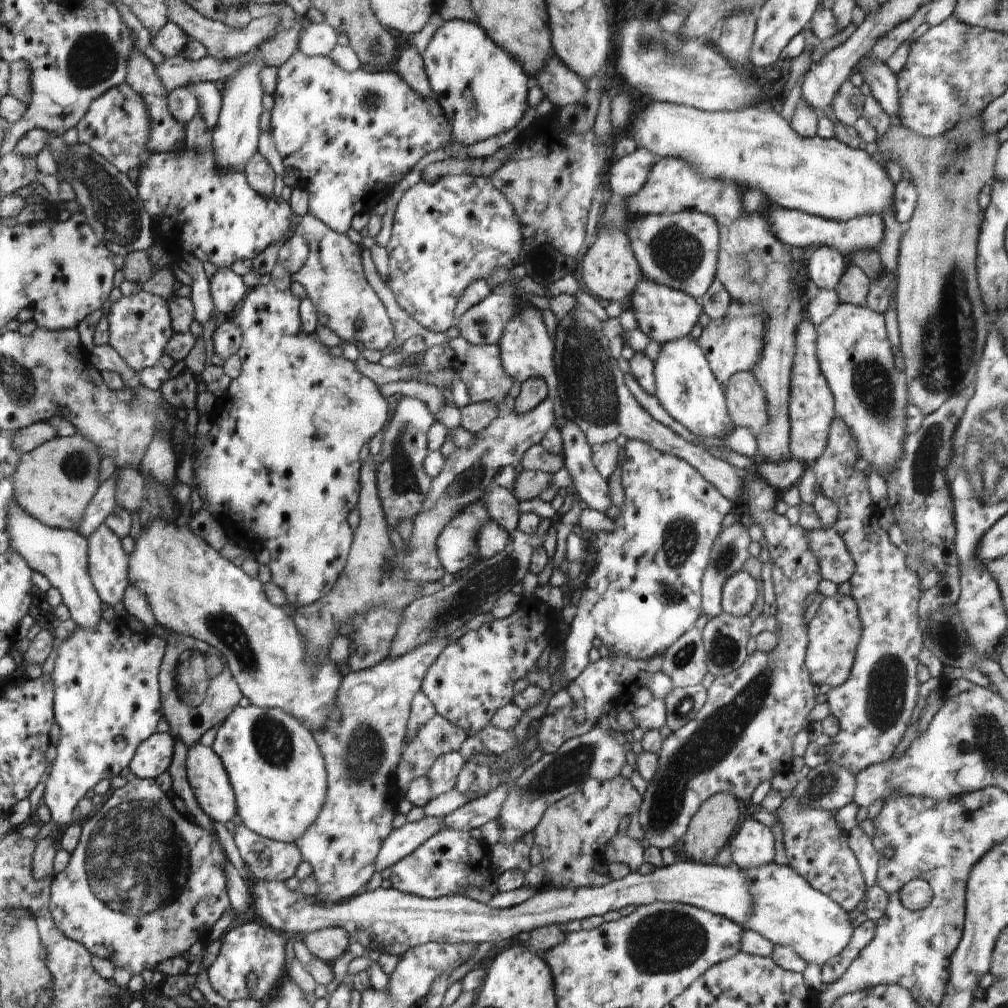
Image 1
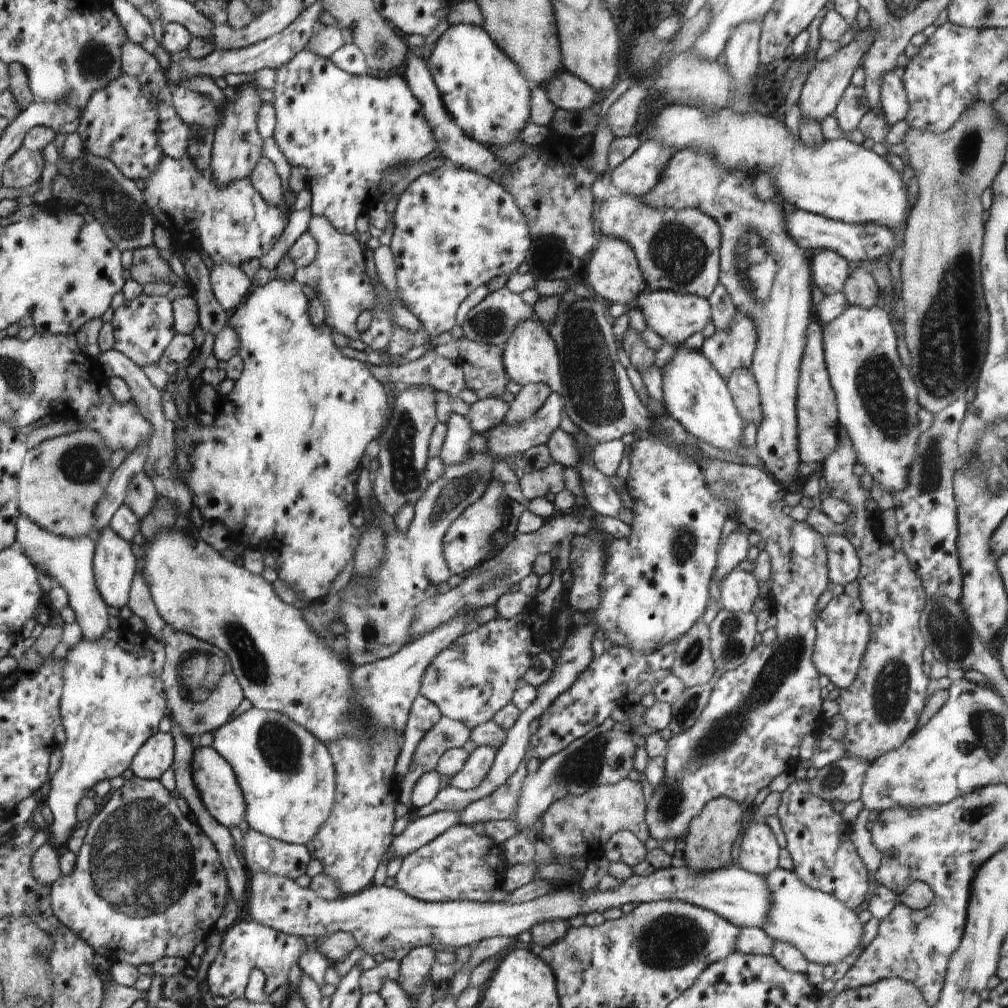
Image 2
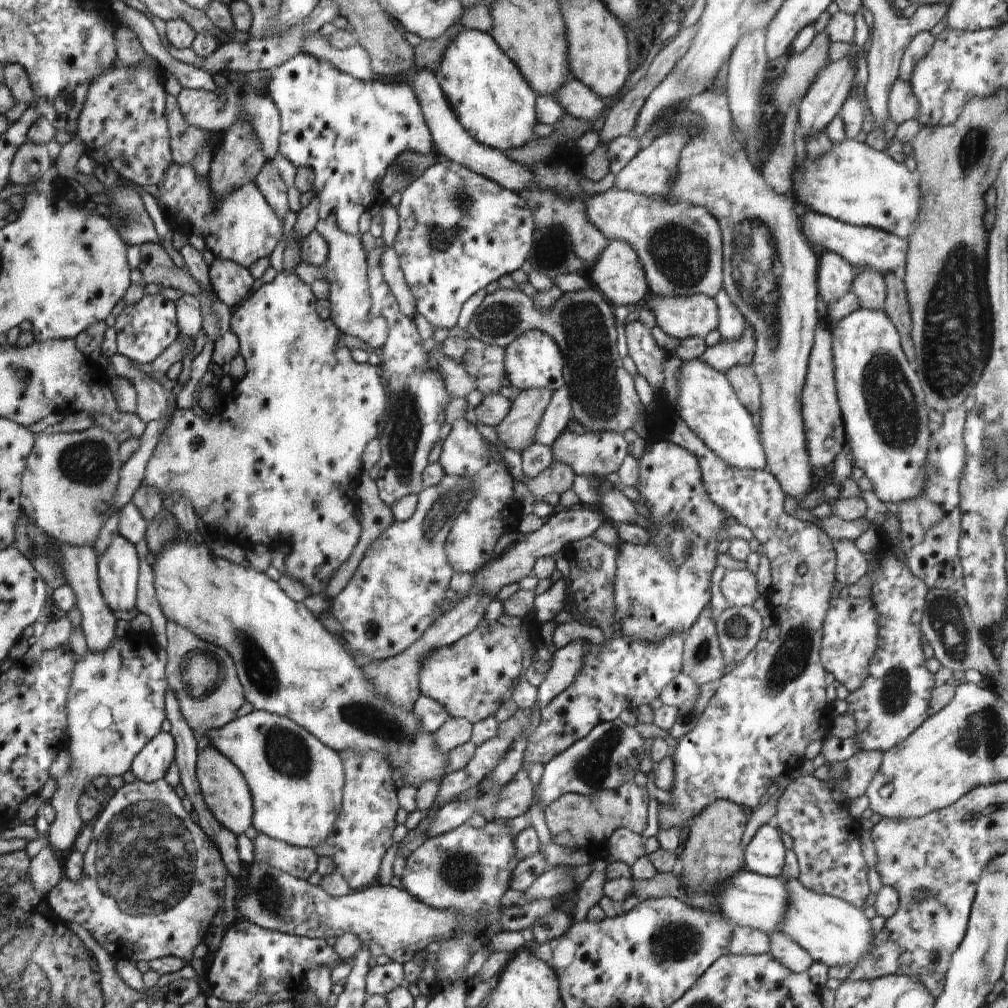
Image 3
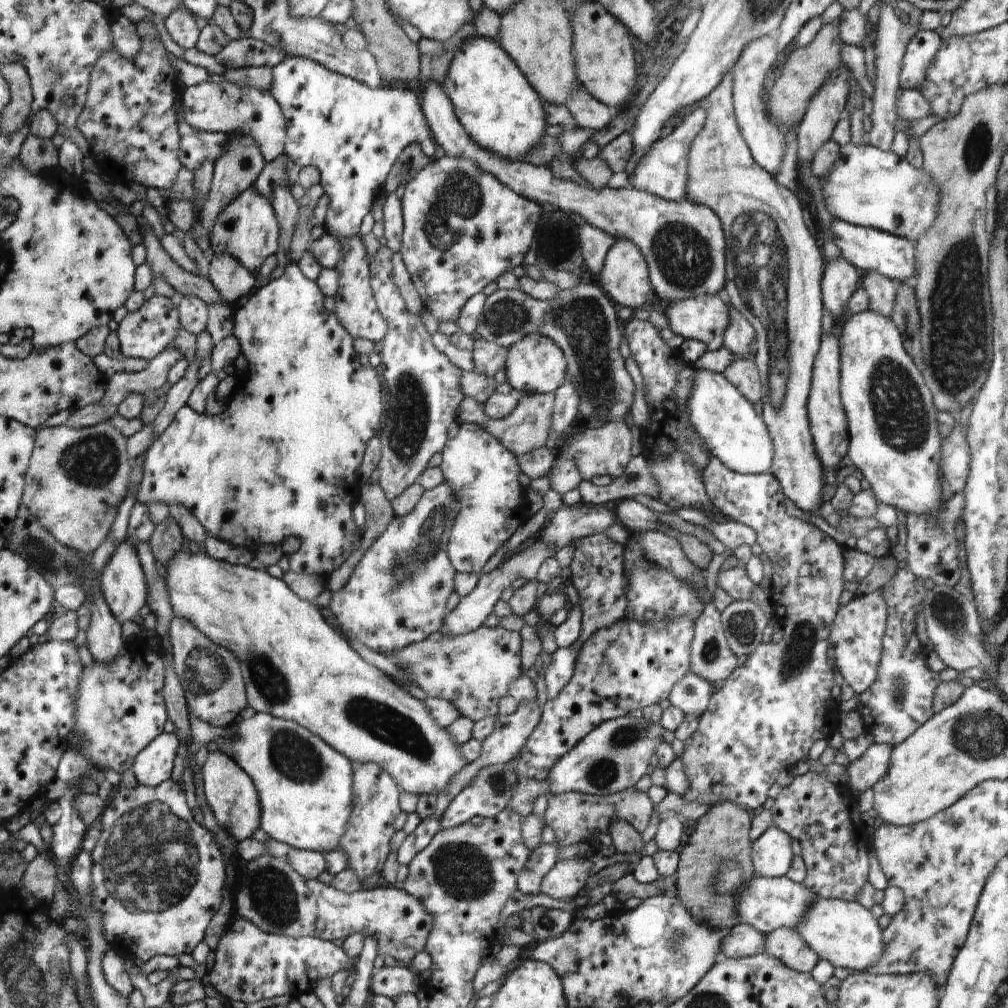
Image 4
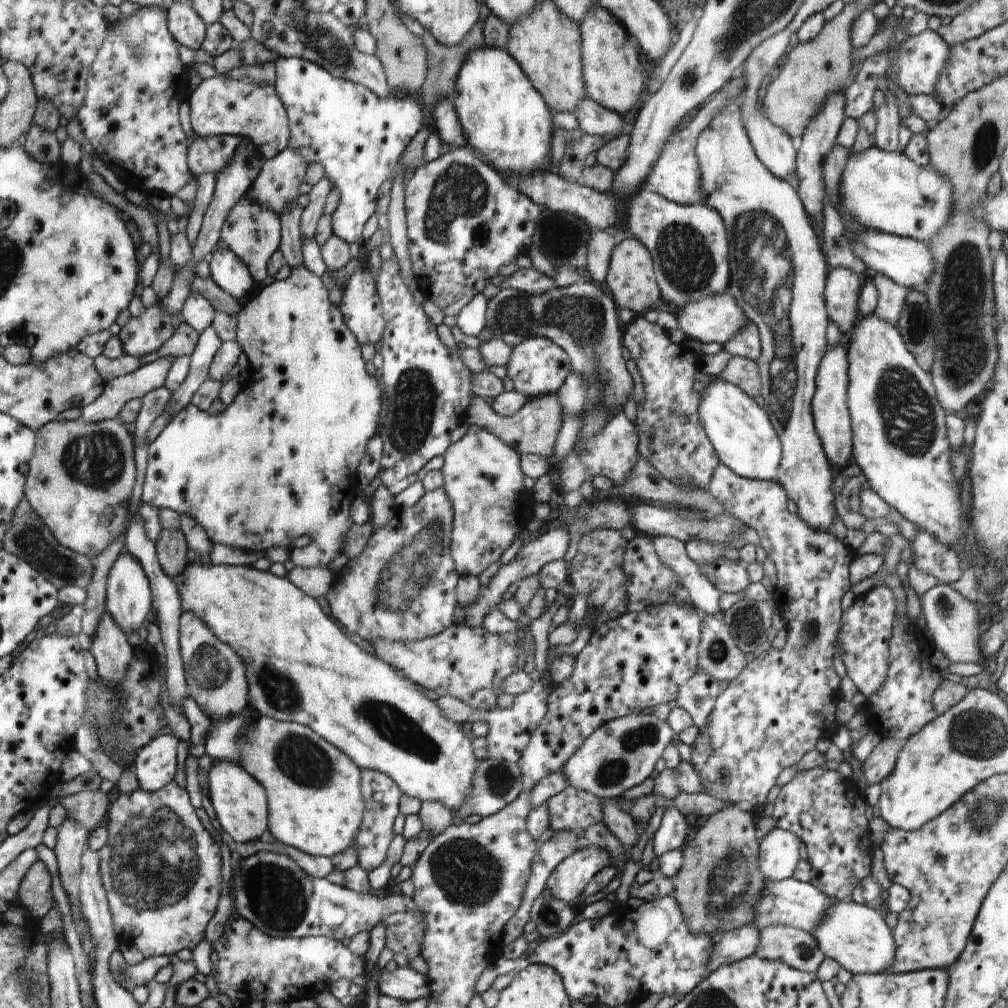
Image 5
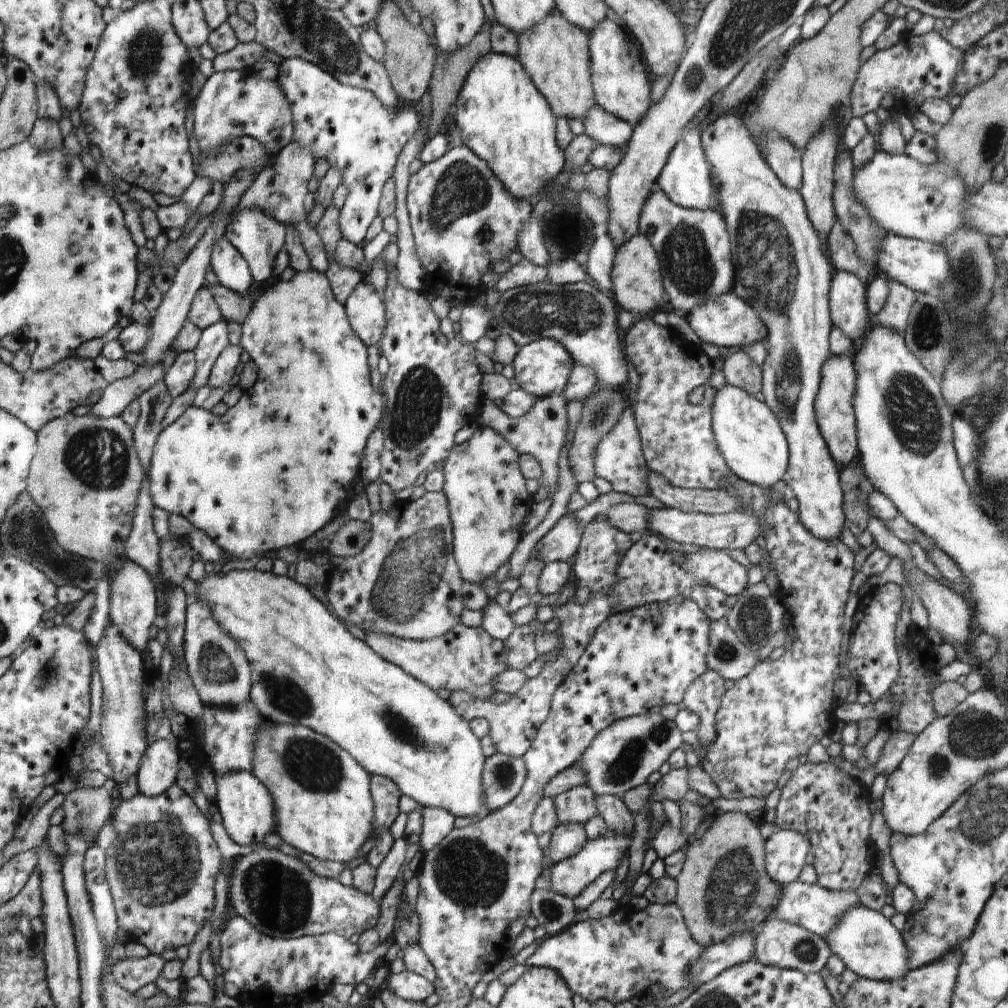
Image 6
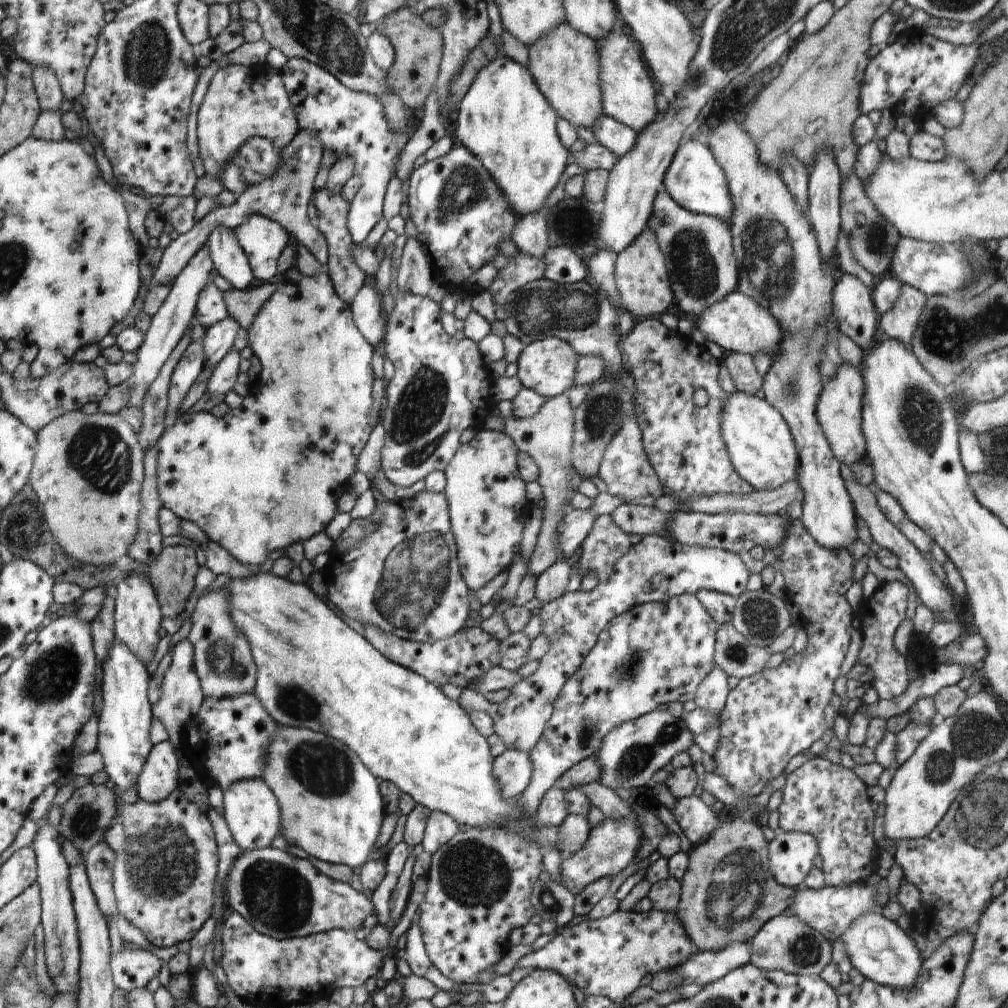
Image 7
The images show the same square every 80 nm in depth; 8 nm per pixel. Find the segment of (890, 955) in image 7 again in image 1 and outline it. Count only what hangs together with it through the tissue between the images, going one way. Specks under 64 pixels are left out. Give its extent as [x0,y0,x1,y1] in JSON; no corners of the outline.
[740,861,854,967]

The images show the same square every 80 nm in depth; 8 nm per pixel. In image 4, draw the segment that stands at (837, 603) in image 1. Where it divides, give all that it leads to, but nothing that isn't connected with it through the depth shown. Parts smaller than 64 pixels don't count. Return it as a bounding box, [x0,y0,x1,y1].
[827,590,887,695]

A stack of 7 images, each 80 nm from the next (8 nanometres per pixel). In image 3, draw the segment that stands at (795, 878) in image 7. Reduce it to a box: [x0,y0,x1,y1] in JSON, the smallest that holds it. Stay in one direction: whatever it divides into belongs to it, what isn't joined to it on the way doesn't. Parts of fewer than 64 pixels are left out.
[743,826,786,877]

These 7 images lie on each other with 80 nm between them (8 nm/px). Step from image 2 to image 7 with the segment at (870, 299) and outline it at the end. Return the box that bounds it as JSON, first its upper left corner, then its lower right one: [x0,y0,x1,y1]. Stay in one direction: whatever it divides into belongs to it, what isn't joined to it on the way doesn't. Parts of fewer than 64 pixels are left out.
[880,285,928,351]

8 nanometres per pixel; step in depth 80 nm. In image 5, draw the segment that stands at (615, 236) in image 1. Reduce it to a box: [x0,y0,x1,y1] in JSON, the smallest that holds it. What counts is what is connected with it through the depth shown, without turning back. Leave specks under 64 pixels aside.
[604,238,661,316]

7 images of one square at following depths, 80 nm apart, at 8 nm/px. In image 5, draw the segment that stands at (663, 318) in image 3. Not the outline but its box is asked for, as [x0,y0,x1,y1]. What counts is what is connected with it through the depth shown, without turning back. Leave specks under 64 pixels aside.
[674,292,748,345]

